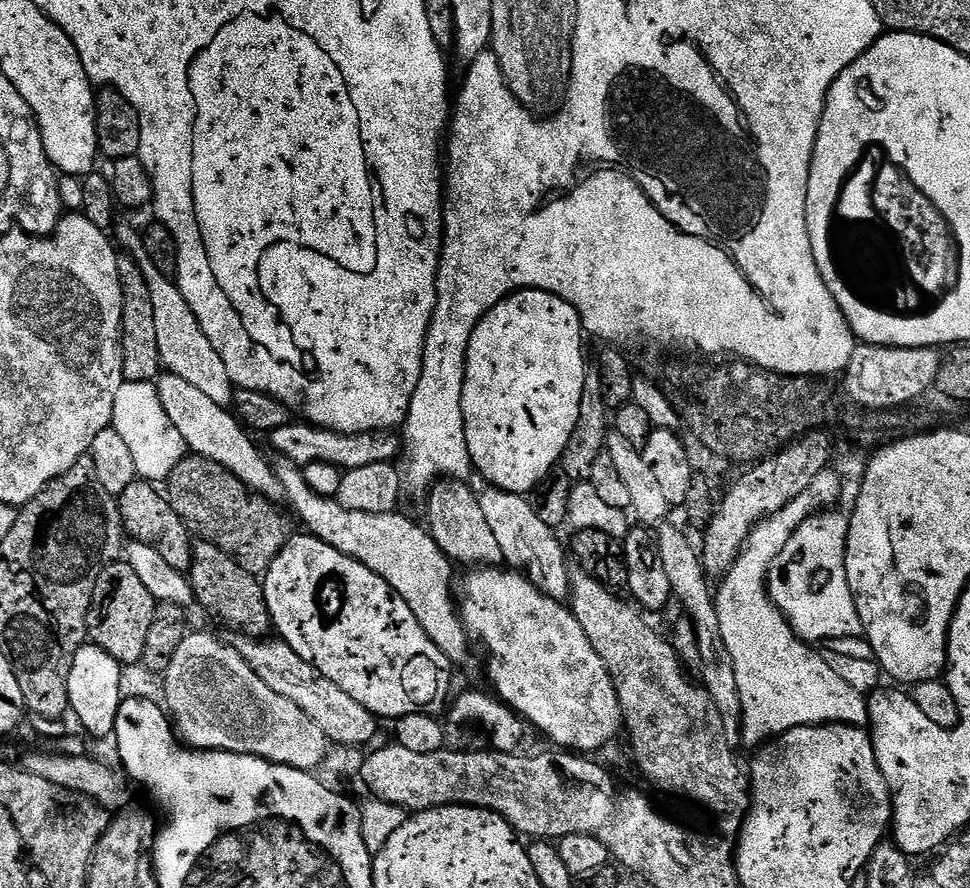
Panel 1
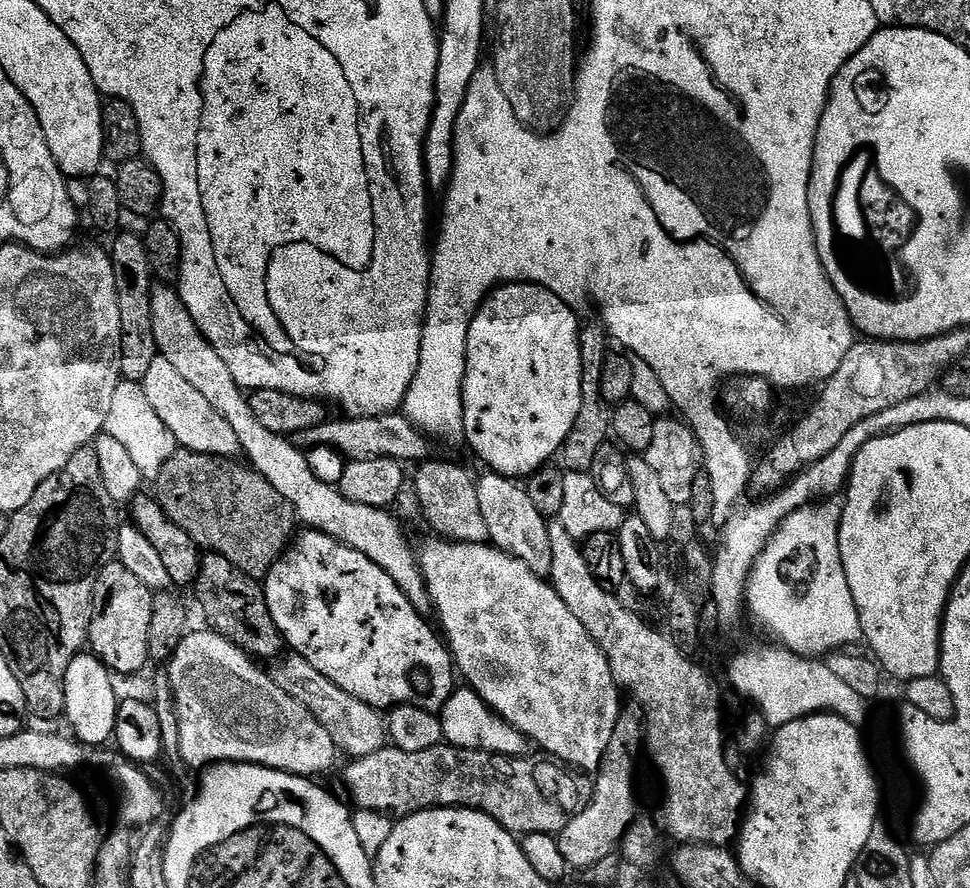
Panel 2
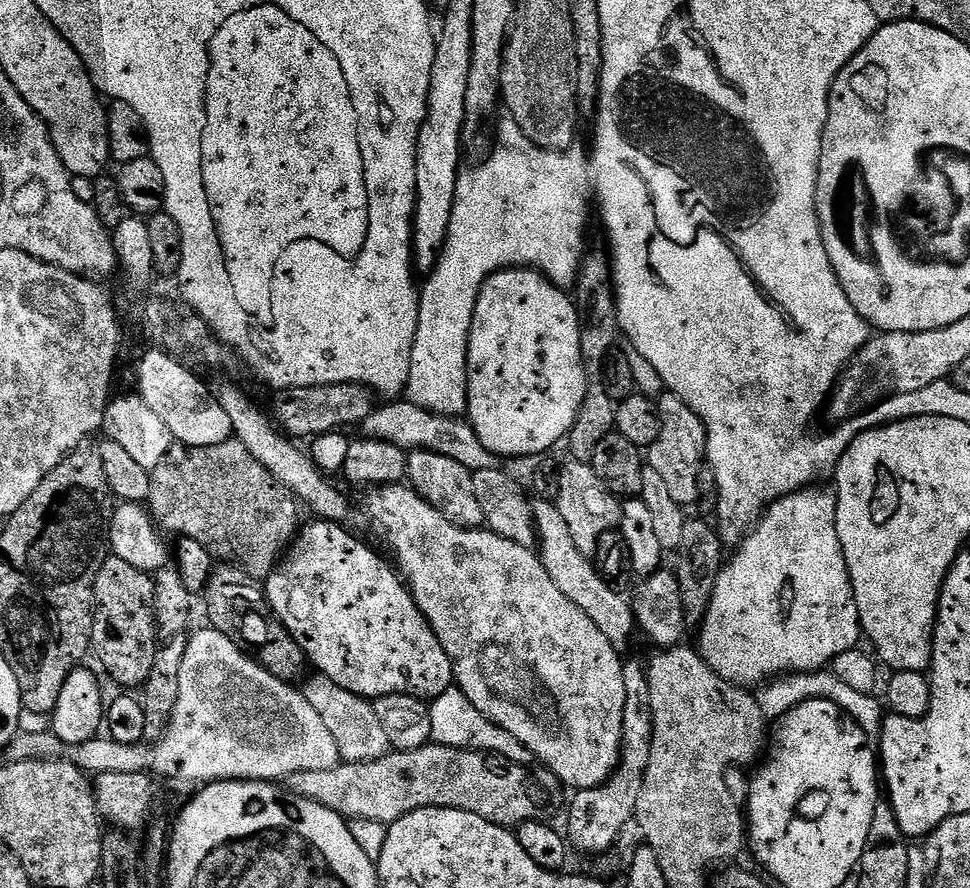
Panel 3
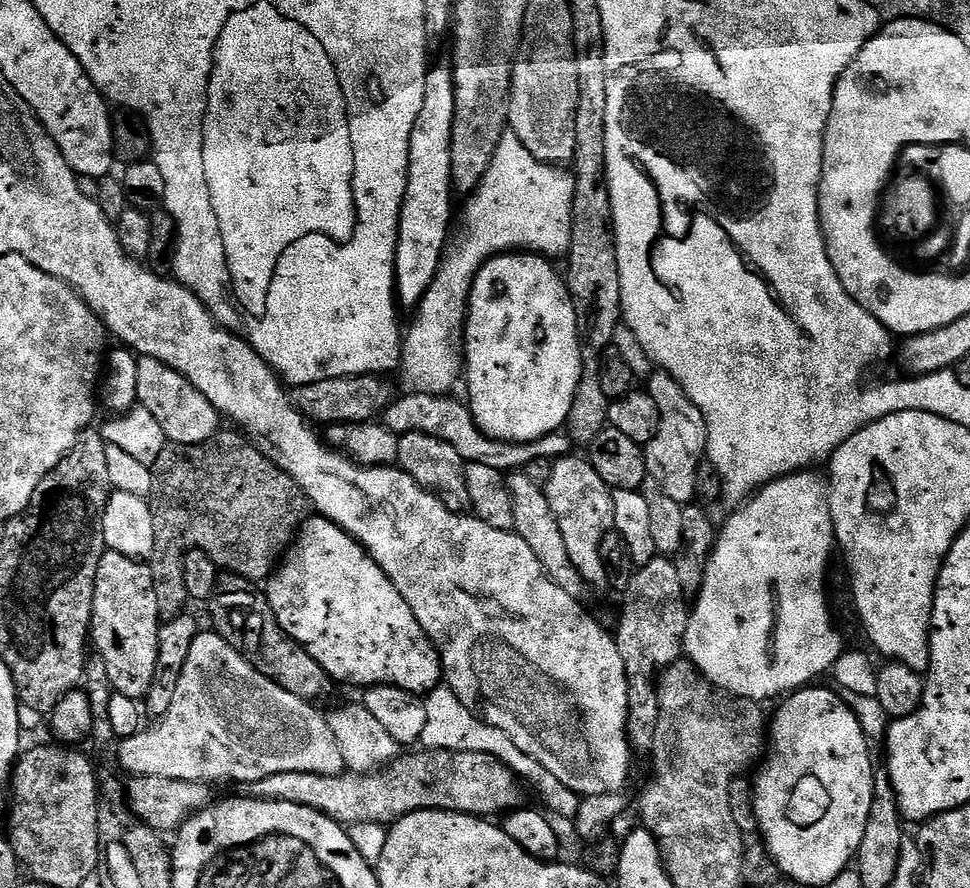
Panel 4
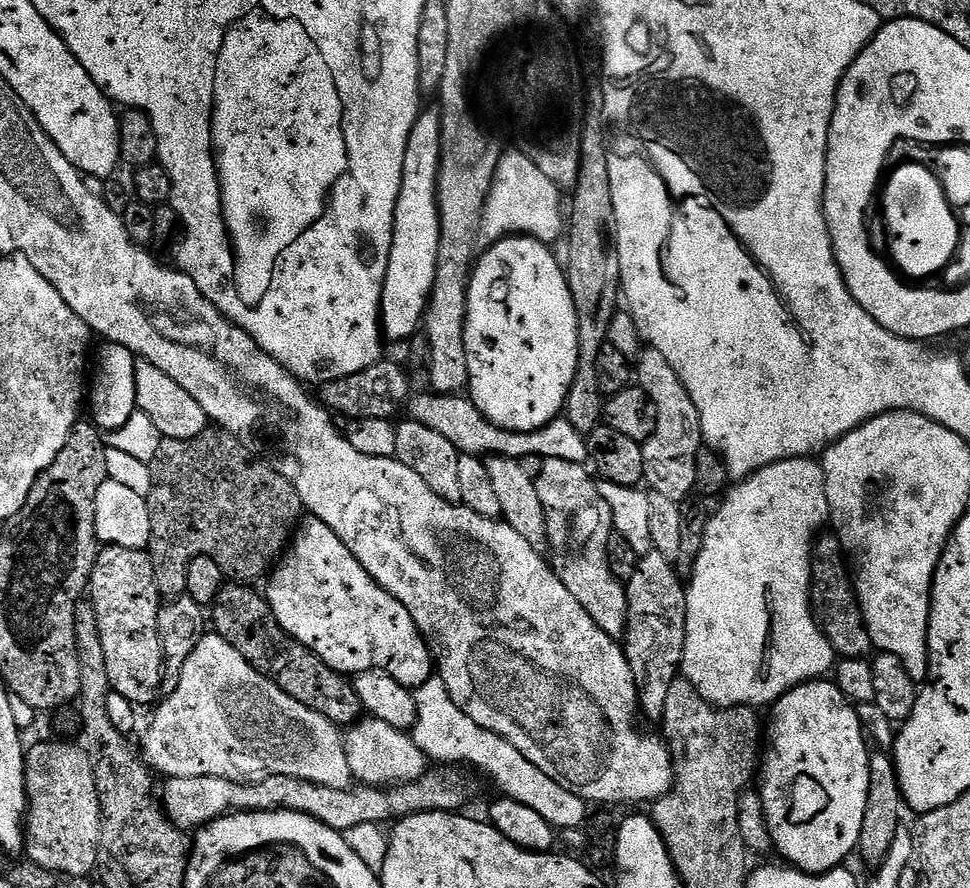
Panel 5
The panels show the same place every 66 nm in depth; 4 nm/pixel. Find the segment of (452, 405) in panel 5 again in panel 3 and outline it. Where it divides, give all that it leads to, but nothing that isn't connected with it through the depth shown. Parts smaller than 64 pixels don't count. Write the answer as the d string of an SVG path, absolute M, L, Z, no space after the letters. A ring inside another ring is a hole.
M396 398L384 402L375 412L366 418L362 425L363 435L369 440L379 440L382 444L393 444L405 450L430 450L438 454L446 454L446 458L454 458L454 462L462 462L472 473L478 470L490 470L501 467L501 457L495 456L482 442L478 442L478 434L474 434L472 425L467 419L459 416L440 416L425 408L409 404L407 399Z

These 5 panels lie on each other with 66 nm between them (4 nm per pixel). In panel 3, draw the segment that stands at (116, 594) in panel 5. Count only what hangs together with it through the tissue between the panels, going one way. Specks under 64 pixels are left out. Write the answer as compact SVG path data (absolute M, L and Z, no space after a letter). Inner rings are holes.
M109 555L108 561L102 566L102 570L98 573L96 584L96 617L93 622L93 634L91 647L94 652L100 655L100 660L104 663L104 668L117 680L120 684L125 684L125 689L136 690L144 685L150 678L150 670L154 670L154 658L156 657L156 649L158 647L158 633L156 631L156 611L154 610L154 586L156 585L155 579L149 573L138 570L138 566L130 566L130 562L122 562L122 558L118 558L114 555Z

